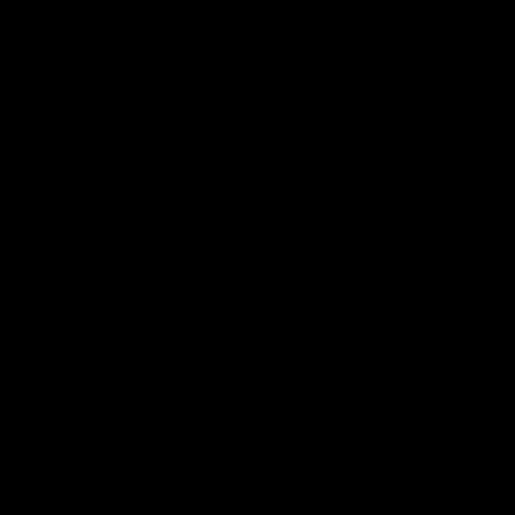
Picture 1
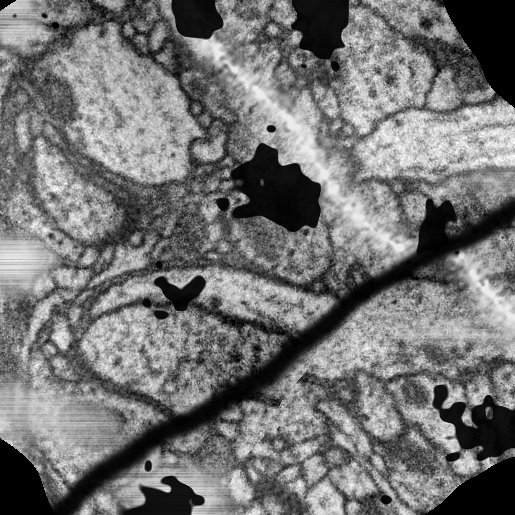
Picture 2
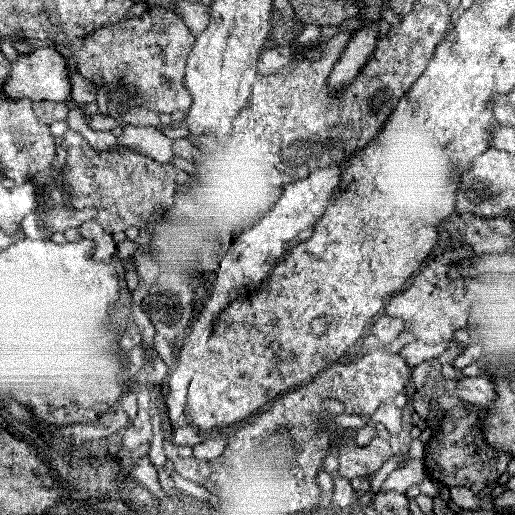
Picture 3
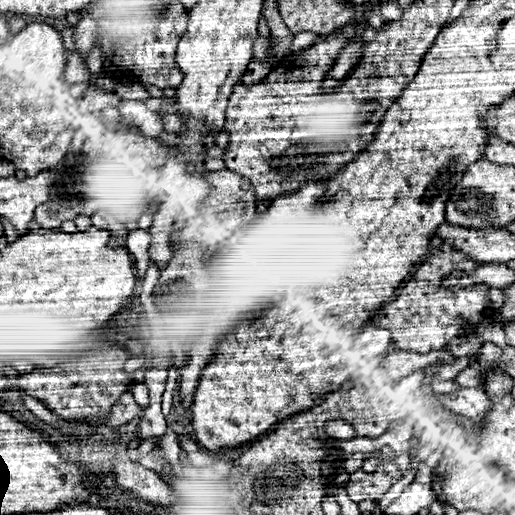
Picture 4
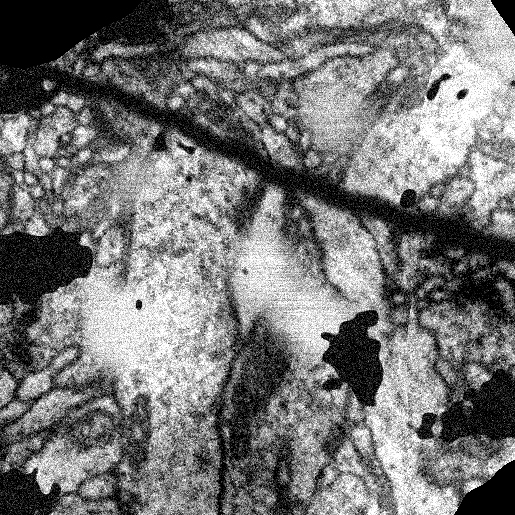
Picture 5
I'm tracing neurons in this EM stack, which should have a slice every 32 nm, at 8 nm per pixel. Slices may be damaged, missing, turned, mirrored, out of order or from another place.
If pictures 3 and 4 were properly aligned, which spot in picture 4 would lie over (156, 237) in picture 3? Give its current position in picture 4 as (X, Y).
(169, 225)

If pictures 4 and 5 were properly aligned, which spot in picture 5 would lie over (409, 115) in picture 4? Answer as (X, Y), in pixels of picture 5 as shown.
(200, 465)

